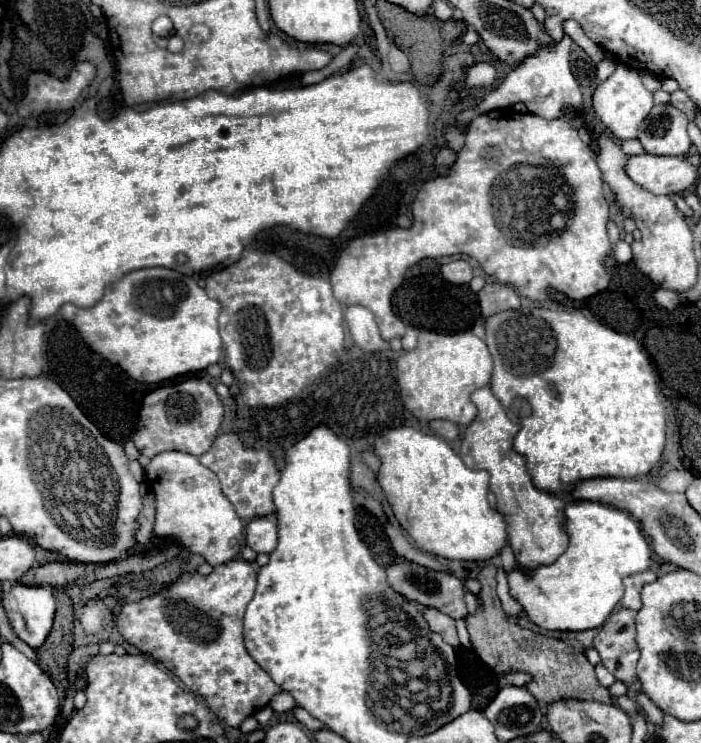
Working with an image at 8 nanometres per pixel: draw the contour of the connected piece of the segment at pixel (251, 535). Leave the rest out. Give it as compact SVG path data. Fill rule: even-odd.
M254 518L246 526L246 544L256 552L270 554L278 542L278 528L276 522L270 518Z

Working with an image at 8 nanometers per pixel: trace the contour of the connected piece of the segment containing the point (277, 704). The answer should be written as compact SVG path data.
M288 692L276 694L276 696L272 698L272 702L270 702L270 708L272 708L274 712L288 712L288 710L292 710L294 706L296 706L296 700L294 700Z

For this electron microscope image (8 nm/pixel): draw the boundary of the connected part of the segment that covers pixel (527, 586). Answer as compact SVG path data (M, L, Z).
M566 502L566 532L570 544L550 566L540 566L526 576L518 566L508 574L510 594L524 606L528 620L546 630L590 630L600 628L624 596L622 580L644 572L654 562L652 546L642 534L640 522L626 510L590 502Z

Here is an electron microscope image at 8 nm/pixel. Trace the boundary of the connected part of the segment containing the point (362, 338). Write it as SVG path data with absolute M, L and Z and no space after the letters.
M364 306L346 308L346 322L348 322L348 330L350 330L354 342L364 352L380 352L380 350L390 348L390 344L380 336L374 314L368 308L364 308Z

